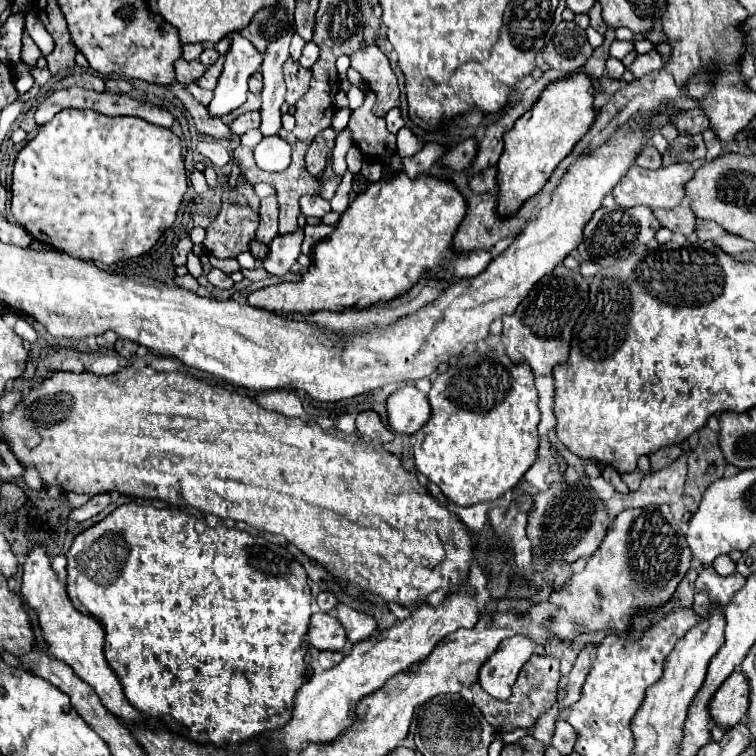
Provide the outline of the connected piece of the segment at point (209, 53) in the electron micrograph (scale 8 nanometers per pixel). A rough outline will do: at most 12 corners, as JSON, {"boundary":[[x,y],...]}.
{"boundary":[[204,43],[200,55],[206,67],[210,67],[220,55],[214,43]]}

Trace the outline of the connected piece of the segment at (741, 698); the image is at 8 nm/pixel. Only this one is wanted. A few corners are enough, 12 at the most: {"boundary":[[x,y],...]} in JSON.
{"boundary":[[738,671],[710,701],[710,717],[722,729],[748,711],[748,683]]}

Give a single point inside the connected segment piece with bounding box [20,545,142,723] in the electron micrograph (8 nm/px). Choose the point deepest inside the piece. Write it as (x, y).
(76, 639)

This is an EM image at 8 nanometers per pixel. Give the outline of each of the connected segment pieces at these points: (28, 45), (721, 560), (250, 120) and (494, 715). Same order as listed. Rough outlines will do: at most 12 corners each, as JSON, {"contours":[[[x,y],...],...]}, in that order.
{"contours":[[[24,33],[22,63],[36,67],[42,55],[36,43]],[[728,555],[718,557],[712,563],[718,575],[732,575],[736,571]],[[258,111],[242,113],[230,123],[232,133],[244,135],[260,127]],[[532,655],[508,701],[472,687],[498,733],[534,727],[556,703],[560,663]]]}

